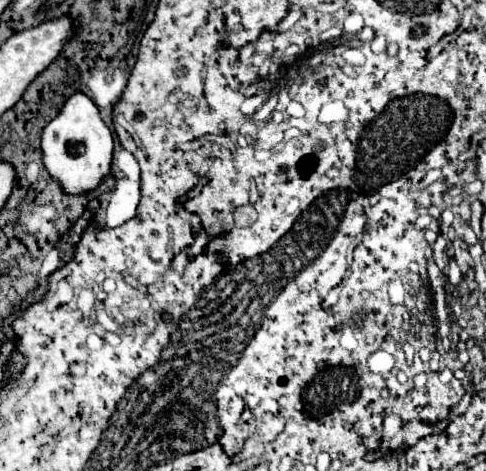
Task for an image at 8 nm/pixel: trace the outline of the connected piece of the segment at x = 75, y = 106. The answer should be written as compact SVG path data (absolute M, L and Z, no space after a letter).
M75 92L63 110L45 126L41 136L43 164L65 194L87 194L111 174L113 136L99 116L97 106L81 92Z

